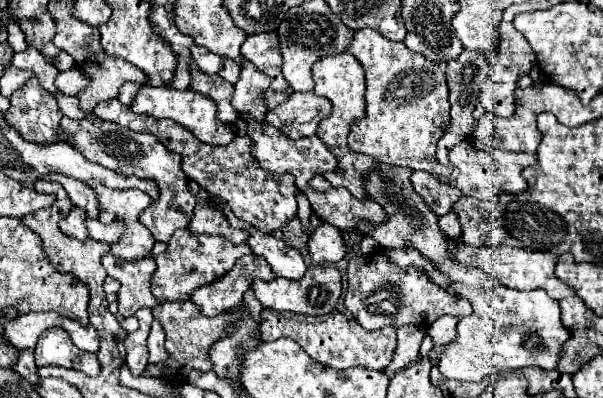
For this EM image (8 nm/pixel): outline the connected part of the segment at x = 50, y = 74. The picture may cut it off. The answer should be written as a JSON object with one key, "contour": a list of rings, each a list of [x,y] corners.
{"contour":[[[42,59],[42,87],[44,87],[52,97],[56,97],[56,93],[58,93],[56,85],[54,85],[58,73],[60,73],[60,71],[58,71],[52,63],[48,63],[46,59]]]}

